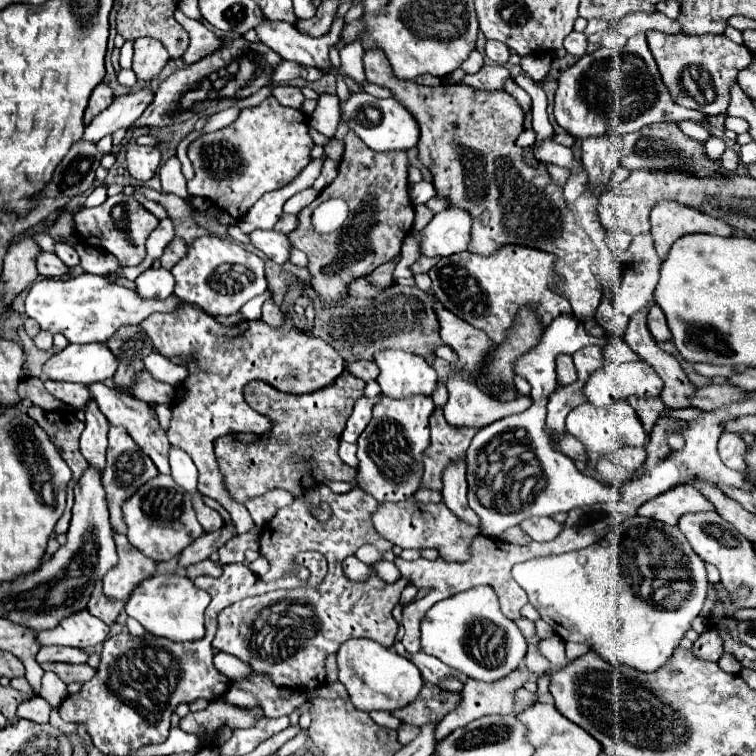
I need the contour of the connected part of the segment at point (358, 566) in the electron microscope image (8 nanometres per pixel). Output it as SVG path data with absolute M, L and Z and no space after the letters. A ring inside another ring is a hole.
M346 557L344 559L344 563L342 563L342 567L344 567L344 573L348 575L348 579L366 579L366 575L370 573L370 569L368 569L368 565L366 563L362 563L358 557Z

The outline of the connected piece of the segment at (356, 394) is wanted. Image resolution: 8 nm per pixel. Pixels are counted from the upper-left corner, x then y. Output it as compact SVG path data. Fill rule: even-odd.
M350 373L342 375L334 387L326 387L326 391L314 395L286 395L264 381L250 381L244 387L244 399L254 411L268 415L274 421L274 429L264 433L256 445L238 443L232 435L224 435L215 441L218 467L230 497L244 505L272 489L286 489L298 497L302 491L320 485L326 479L356 485L358 469L342 463L336 449L354 403L364 395L364 387L366 383Z

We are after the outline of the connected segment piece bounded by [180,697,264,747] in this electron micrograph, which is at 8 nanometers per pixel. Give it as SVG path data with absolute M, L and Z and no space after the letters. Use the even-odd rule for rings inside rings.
M220 697L216 701L210 701L204 711L188 713L184 719L180 719L180 729L200 735L204 747L210 747L210 739L222 725L244 729L254 725L262 717L264 712L261 708L240 708L222 701Z

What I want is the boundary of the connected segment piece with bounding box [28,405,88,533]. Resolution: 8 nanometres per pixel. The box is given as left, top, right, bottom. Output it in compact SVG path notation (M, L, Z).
M32 405L28 409L28 415L32 415L32 419L36 423L40 423L40 427L50 435L50 439L58 445L58 449L62 451L62 457L66 459L66 463L74 471L74 477L68 483L68 505L66 505L66 511L58 519L58 523L54 527L54 533L66 533L70 517L72 517L74 487L76 487L78 479L82 477L82 473L88 467L86 459L82 459L82 453L78 451L78 435L84 431L84 421L80 421L76 417L76 413L72 413L72 411L66 411L66 409L44 411L38 405Z

